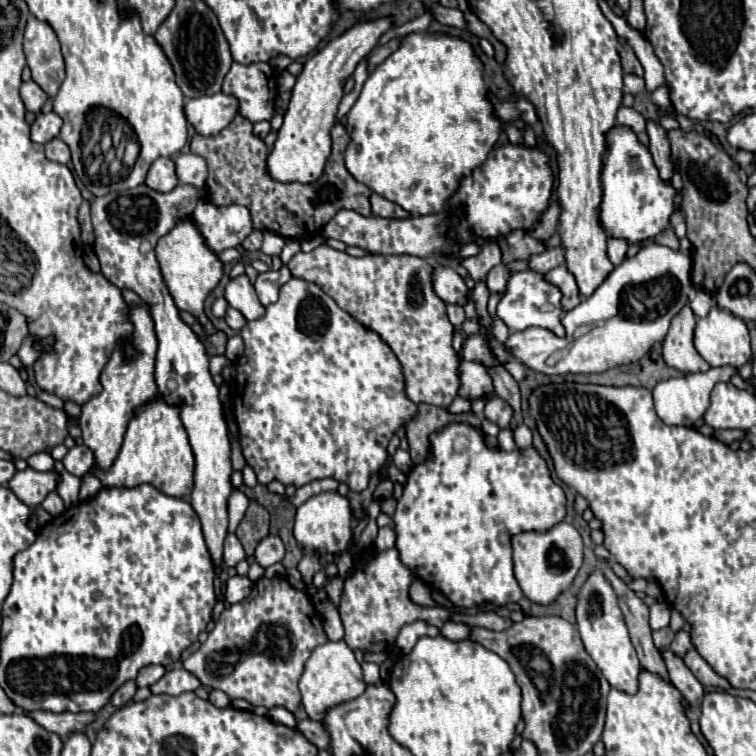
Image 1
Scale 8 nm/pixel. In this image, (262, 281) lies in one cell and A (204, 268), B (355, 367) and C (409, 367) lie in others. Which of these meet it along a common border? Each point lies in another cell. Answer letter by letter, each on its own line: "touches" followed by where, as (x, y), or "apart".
A: apart
B: touches (278, 292)
C: touches (289, 270)

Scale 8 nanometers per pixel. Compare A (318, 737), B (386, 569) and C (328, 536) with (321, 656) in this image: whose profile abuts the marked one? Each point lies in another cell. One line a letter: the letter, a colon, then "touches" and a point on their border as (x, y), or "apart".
A: touches (313, 719)
B: touches (347, 645)
C: apart

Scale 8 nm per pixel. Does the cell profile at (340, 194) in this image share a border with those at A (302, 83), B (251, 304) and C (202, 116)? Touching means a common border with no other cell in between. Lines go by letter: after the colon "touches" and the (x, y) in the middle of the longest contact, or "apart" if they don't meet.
A: touches (301, 182)
B: apart
C: touches (218, 132)

